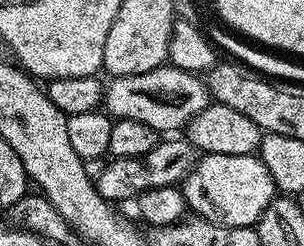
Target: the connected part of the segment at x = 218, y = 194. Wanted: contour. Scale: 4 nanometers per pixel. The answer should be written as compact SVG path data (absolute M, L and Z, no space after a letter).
M205 153L196 162L196 166L185 175L182 182L184 204L192 209L201 221L209 221L227 229L247 229L255 226L262 211L277 196L278 190L274 179L260 162L259 156L214 155Z

